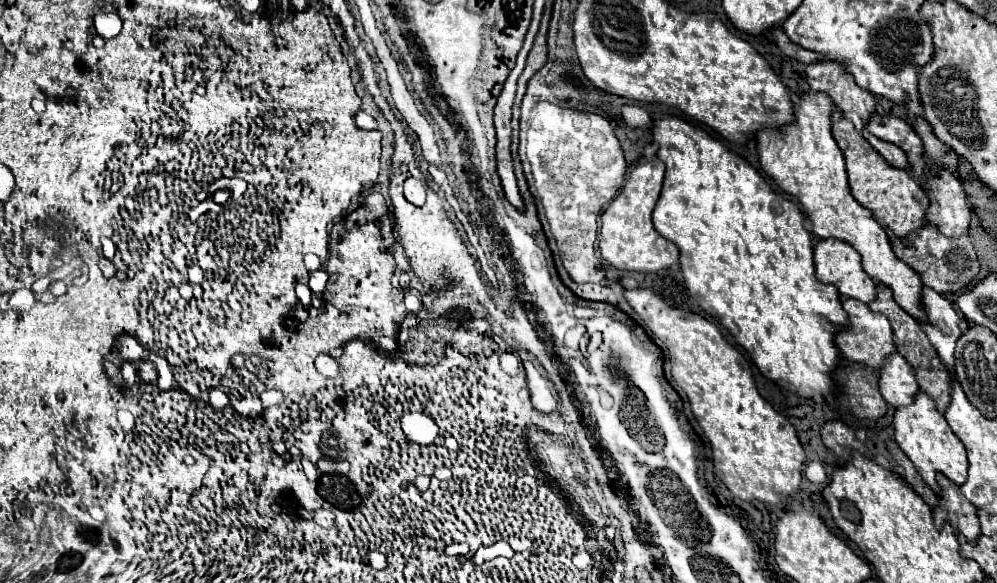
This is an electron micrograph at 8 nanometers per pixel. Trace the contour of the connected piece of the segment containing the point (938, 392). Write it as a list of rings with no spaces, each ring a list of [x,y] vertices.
[[[876,284],[876,298],[868,304],[868,308],[870,308],[872,312],[884,314],[884,316],[890,320],[892,330],[894,330],[894,344],[896,344],[898,354],[902,354],[902,356],[906,358],[906,362],[912,366],[912,370],[914,370],[914,374],[916,374],[916,380],[918,380],[920,388],[932,396],[932,400],[936,402],[936,408],[944,414],[944,410],[946,410],[946,406],[948,406],[948,402],[950,402],[948,370],[946,370],[944,364],[940,362],[936,350],[932,348],[932,344],[930,344],[928,338],[926,338],[926,334],[918,328],[916,320],[914,320],[906,310],[902,310],[902,308],[894,302],[892,292],[890,292],[884,284]]]

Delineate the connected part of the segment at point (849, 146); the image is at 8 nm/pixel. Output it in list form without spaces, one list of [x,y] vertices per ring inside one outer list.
[[[840,118],[838,122],[834,122],[832,134],[846,158],[848,182],[854,198],[864,208],[872,210],[878,224],[888,226],[896,236],[902,236],[902,238],[908,236],[912,230],[922,228],[926,222],[926,210],[930,206],[930,200],[926,200],[926,192],[922,190],[922,186],[906,170],[898,170],[886,164],[886,160],[878,156],[874,148],[870,148],[870,142],[854,128],[850,120]]]

